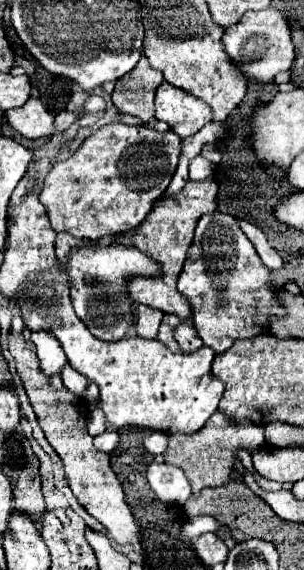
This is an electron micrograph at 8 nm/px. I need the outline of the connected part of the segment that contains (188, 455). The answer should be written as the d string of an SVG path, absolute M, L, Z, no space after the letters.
M217 410L199 432L189 436L169 434L169 448L165 450L163 458L167 464L179 466L185 472L187 480L191 482L193 492L199 492L207 486L215 488L231 480L231 472L235 468L239 448L253 452L253 450L261 450L263 444L265 444L263 426L257 426L251 420L231 420L223 410Z

